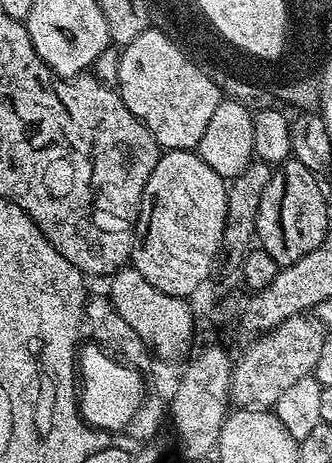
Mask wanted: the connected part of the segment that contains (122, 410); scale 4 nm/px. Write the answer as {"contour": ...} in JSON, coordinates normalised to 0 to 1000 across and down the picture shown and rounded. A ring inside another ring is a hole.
{"contour":[[[283,739],[253,741],[232,760],[232,866],[238,892],[247,903],[274,920],[313,929],[331,937],[364,935],[364,922],[401,894],[413,868],[419,868],[419,821],[395,799],[364,795],[364,782],[340,771],[310,749]]]}

